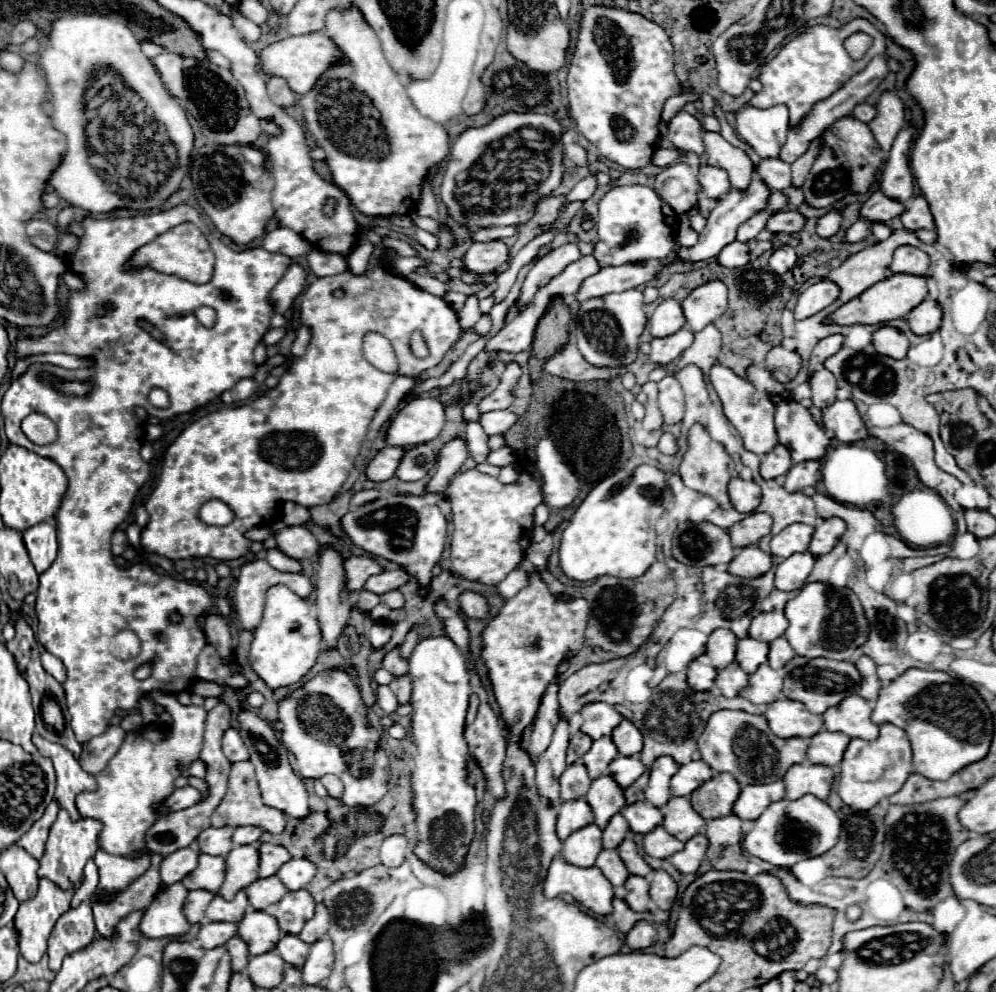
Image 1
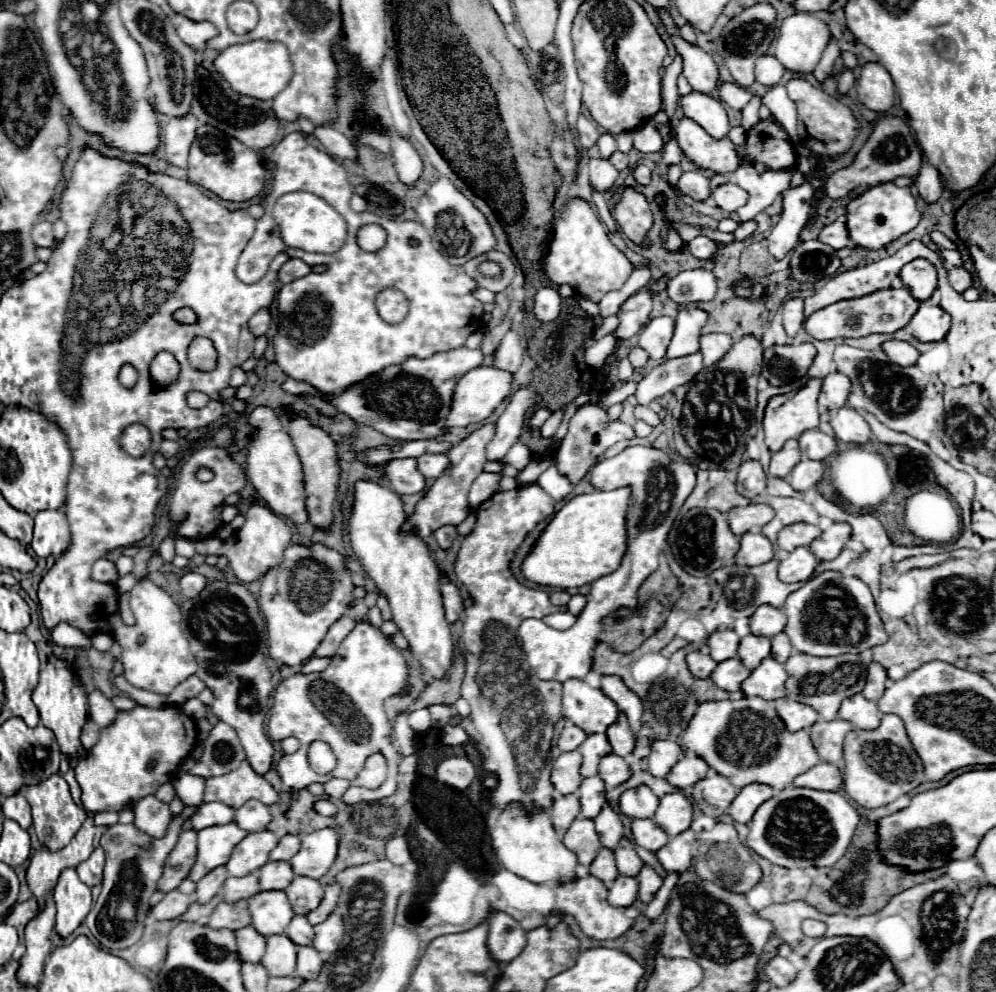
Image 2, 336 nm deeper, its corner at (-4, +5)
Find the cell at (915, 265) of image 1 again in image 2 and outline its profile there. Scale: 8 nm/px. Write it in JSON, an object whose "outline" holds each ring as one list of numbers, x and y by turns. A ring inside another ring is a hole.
{"outline":[[914,259,902,267,900,279,918,301,926,301,936,289,936,267,928,259]]}

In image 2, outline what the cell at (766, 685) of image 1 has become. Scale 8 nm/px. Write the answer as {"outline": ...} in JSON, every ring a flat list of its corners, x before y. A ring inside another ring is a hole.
{"outline":[[766,657,742,683,742,691,748,697,762,697,762,699,780,699,786,695,784,683,788,673,782,663,776,663,772,657]]}

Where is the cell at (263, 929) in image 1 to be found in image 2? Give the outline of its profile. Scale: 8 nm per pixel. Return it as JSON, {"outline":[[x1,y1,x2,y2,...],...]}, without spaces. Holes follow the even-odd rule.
{"outline":[[284,891,256,893,248,899,248,907,252,915,252,927,256,927,256,931,260,931,264,937,282,935,294,917]]}

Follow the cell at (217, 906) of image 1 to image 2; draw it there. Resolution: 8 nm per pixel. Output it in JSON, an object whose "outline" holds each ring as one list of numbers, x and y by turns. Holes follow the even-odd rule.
{"outline":[[246,875,246,877,228,877,222,887,222,899,226,903,236,903,240,899,248,899,260,891,258,877,256,875]]}

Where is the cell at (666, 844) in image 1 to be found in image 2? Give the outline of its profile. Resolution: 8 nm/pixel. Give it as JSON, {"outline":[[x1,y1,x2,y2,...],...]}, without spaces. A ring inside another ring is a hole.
{"outline":[[634,819,632,835,634,835,636,845,654,853,668,843,668,835,652,819]]}

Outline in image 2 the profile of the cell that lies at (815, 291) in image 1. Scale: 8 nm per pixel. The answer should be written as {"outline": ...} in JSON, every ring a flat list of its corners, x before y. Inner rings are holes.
{"outline":[[792,297,784,303,784,329,788,335,794,335,802,329,804,323,804,301]]}

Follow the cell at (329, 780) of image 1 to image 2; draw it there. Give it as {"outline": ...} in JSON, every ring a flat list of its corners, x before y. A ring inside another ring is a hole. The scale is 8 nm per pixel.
{"outline":[[330,779,328,783,324,783,324,789,326,789,326,795,334,801,340,801,344,791,350,787,350,781,346,779]]}

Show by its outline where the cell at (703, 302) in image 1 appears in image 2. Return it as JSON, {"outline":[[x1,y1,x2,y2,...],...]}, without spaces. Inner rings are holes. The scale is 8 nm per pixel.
{"outline":[[686,307,676,317,676,331,668,347,666,357,684,357,700,349,702,327,708,321,708,313,700,307]]}

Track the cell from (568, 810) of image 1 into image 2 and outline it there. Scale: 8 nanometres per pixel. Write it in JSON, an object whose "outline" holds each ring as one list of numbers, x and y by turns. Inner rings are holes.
{"outline":[[558,795,554,799,554,805,550,807,550,815,552,815,552,823,556,833,562,837,568,827,572,825,572,821,580,815,580,799,578,795]]}

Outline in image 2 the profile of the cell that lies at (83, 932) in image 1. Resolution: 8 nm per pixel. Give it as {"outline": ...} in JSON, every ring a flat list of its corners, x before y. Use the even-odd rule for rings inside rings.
{"outline":[[76,869,62,871,54,887,54,903,58,909,54,931,62,939,66,939,74,933,74,929,78,929,78,925,92,909,90,887,80,881,80,877,76,875]]}

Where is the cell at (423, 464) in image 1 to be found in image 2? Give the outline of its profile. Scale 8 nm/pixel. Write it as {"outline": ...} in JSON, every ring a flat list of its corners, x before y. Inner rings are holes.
{"outline":[[420,455,418,459,418,471,424,475,424,477,440,477,442,471,448,467,448,457,446,455]]}

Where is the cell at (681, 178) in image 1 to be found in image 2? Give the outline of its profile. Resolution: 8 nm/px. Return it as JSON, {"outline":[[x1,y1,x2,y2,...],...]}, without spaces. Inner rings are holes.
{"outline":[[686,171,682,173,680,181,678,181,678,189,696,199,696,201,704,201,710,197,710,185,708,185,708,177,700,171]]}

